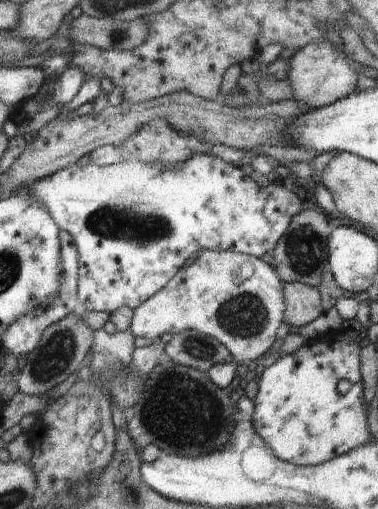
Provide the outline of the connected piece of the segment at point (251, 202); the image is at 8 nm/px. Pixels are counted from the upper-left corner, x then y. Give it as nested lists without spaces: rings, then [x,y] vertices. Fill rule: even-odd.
[[[197,153],[186,161],[173,166],[162,164],[161,161],[147,162],[138,160],[123,161],[105,166],[94,165],[91,162],[85,164],[85,166],[79,166],[78,164],[69,165],[53,173],[51,177],[43,177],[21,191],[31,193],[41,199],[41,202],[44,202],[46,209],[50,212],[60,229],[72,234],[80,254],[80,268],[78,270],[80,278],[77,284],[77,298],[80,299],[79,307],[87,311],[101,311],[109,314],[124,307],[129,307],[133,310],[139,308],[148,298],[159,293],[181,270],[185,260],[197,250],[235,251],[236,253],[253,255],[257,258],[263,256],[265,252],[271,253],[281,236],[287,232],[287,227],[291,224],[292,218],[297,212],[301,212],[301,200],[293,192],[289,192],[285,186],[279,186],[279,184],[274,183],[269,183],[265,187],[257,186],[250,176],[245,176],[239,168],[235,168],[235,164],[231,166],[225,160],[210,153]]]

